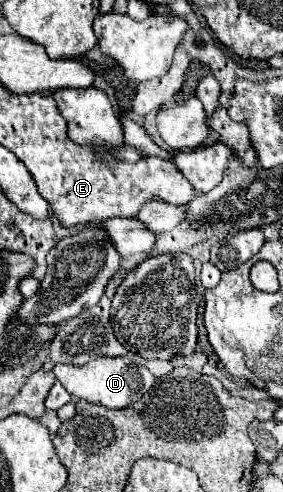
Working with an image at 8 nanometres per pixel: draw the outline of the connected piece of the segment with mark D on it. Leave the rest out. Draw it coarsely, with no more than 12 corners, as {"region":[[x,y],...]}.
{"region":[[128,357],[58,363],[70,395],[110,409],[136,403],[156,381]]}

